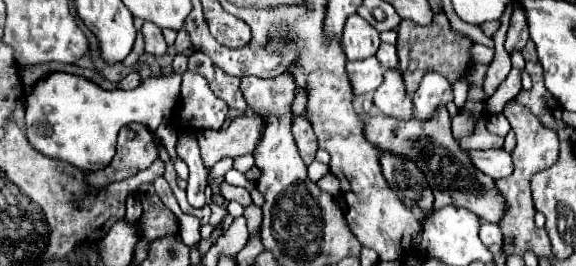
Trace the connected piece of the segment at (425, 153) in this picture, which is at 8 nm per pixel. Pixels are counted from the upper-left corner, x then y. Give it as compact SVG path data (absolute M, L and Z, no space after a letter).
M441 106L437 110L437 118L433 122L417 122L417 120L397 120L383 114L367 114L363 118L365 126L365 138L379 150L379 152L391 152L395 156L403 156L425 174L429 188L435 196L435 208L443 206L461 206L477 214L479 218L497 224L501 214L505 212L505 204L501 198L497 198L497 190L493 190L495 180L481 174L467 158L467 154L461 152L459 142L451 136L451 118L447 110Z

